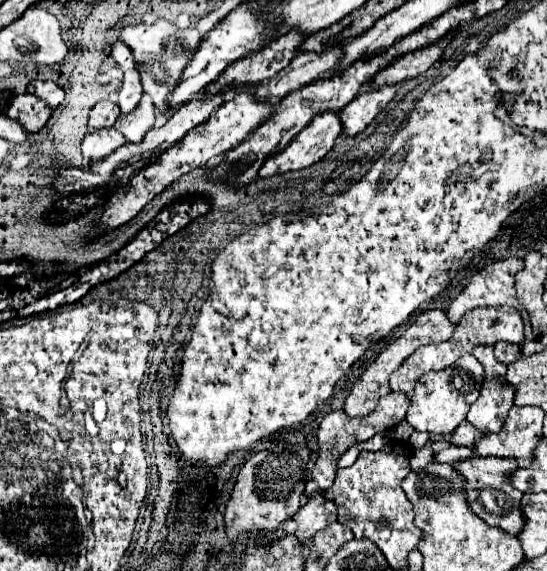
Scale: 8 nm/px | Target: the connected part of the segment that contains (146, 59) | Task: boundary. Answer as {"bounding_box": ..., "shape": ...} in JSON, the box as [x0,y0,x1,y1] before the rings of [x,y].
{"bounding_box":[121,19,203,115],"shape":[[[159,19],[153,25],[145,25],[145,23],[129,25],[121,31],[121,41],[133,49],[133,55],[135,55],[135,61],[137,61],[137,67],[141,73],[143,89],[153,99],[155,111],[159,115],[169,111],[167,97],[179,85],[183,69],[195,57],[201,39],[203,39],[203,35],[197,29],[177,29],[173,23],[169,23],[165,19]]]}

